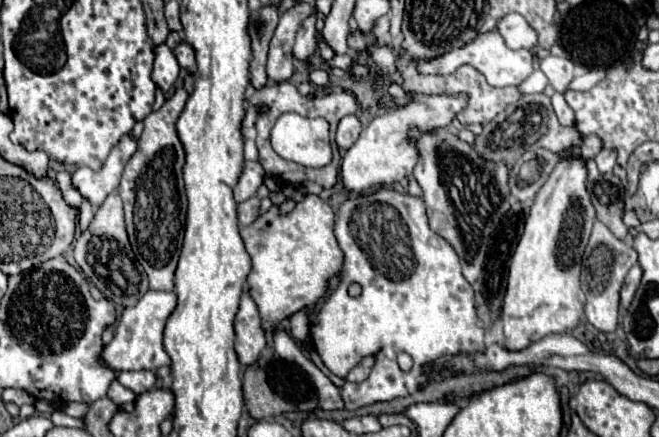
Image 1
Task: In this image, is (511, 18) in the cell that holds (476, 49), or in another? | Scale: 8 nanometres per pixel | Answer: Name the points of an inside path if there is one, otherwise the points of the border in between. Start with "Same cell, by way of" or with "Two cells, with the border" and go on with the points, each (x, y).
Two cells, with the border (493, 28), (496, 31), (498, 31), (498, 33), (504, 38), (504, 43), (510, 49), (529, 49), (531, 51), (534, 51)

